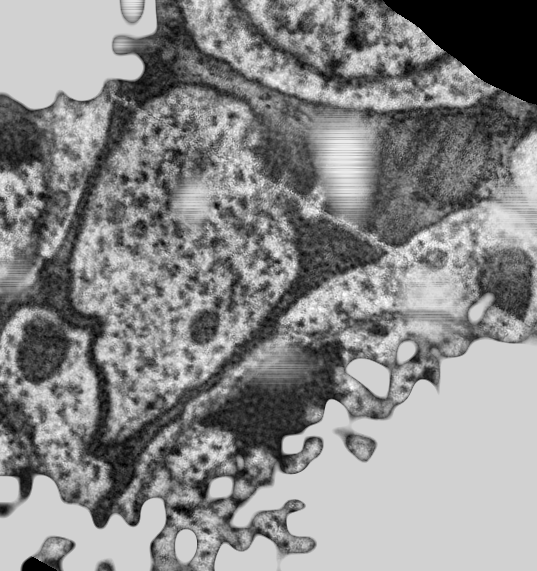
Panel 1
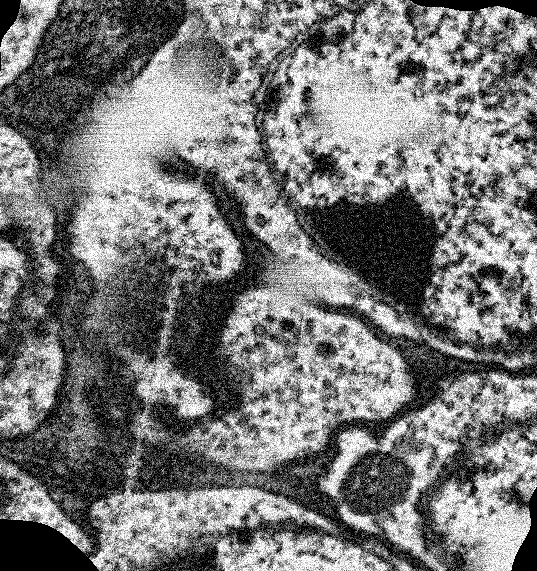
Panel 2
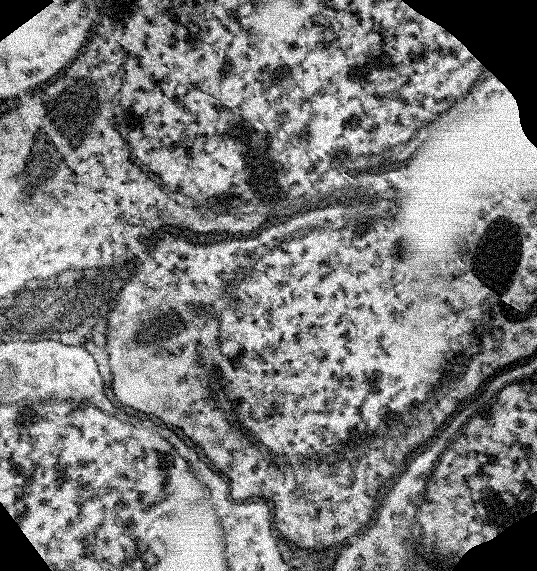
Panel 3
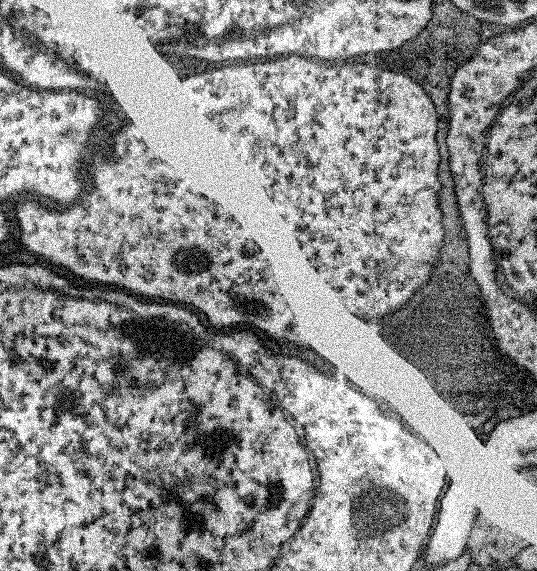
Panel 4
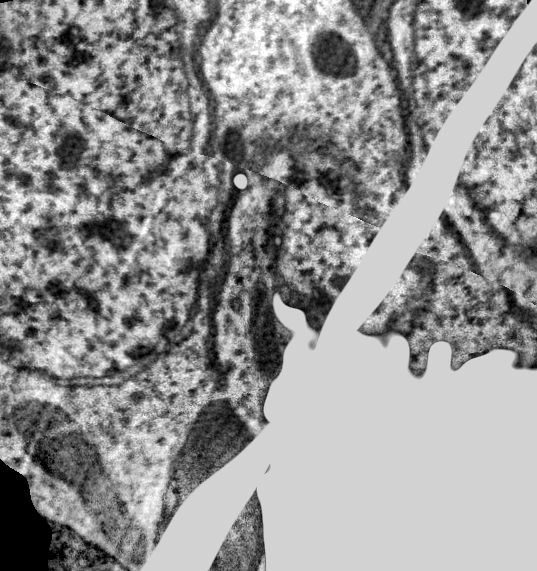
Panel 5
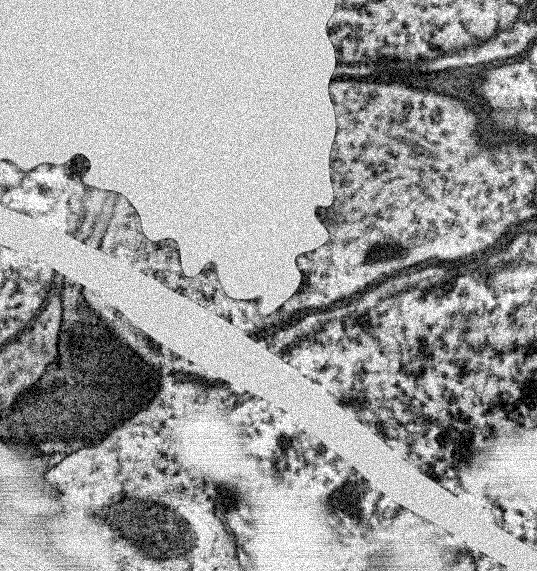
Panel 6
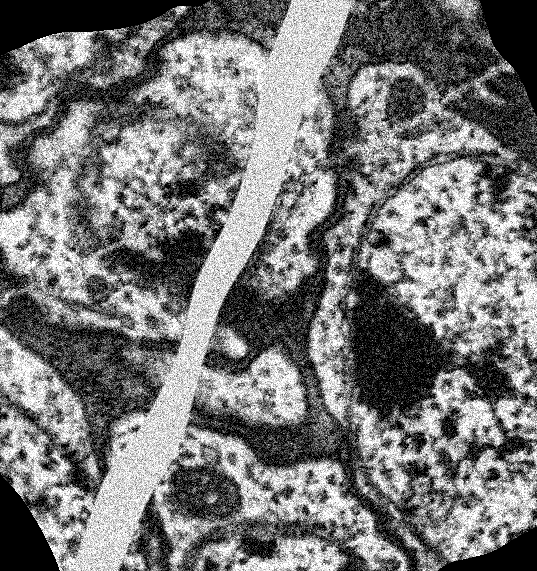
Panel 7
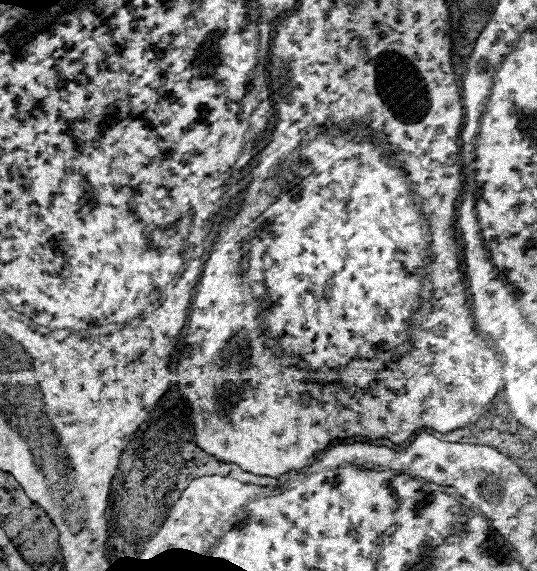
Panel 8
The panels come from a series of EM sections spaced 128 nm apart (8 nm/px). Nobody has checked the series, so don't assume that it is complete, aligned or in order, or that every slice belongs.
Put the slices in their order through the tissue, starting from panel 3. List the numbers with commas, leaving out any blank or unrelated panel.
3, 8, 5, 6, 4, 1, 2, 7

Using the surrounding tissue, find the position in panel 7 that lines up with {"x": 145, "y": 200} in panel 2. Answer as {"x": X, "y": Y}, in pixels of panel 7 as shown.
{"x": 235, "y": 129}

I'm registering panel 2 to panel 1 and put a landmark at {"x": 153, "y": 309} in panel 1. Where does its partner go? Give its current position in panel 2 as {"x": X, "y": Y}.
{"x": 322, "y": 390}

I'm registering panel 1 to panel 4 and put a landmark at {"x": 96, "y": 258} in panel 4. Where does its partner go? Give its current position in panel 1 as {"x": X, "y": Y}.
{"x": 156, "y": 408}

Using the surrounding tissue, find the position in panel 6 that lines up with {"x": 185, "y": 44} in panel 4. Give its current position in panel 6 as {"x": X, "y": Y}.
{"x": 383, "y": 60}

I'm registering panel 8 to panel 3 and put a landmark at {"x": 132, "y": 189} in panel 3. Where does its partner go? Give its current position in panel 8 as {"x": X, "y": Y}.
{"x": 93, "y": 346}

